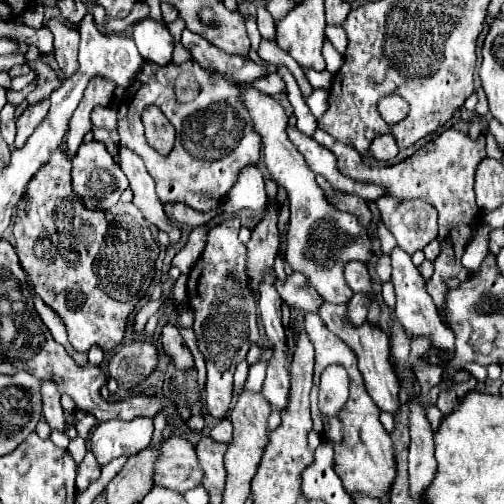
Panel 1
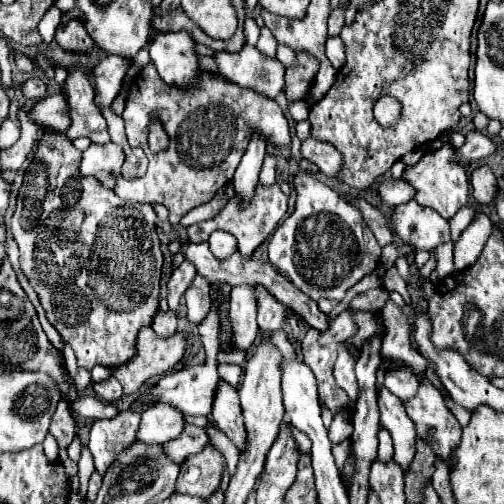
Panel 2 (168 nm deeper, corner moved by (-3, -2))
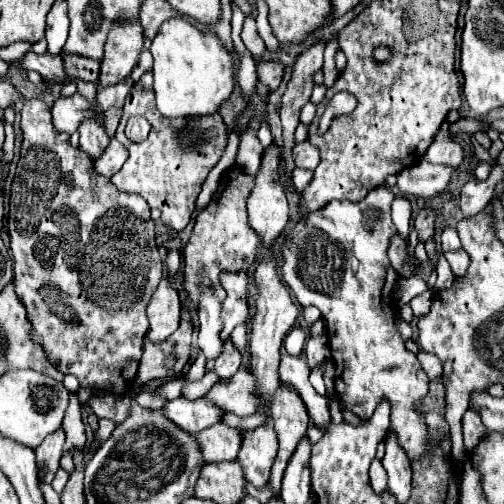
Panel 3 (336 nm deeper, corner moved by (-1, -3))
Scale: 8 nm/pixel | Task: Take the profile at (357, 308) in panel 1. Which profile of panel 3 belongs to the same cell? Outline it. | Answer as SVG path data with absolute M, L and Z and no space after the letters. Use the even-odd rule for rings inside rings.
M310 336L310 340L306 342L306 362L310 368L314 368L316 364L324 362L324 358L328 356L330 348L328 348L328 338L326 336Z

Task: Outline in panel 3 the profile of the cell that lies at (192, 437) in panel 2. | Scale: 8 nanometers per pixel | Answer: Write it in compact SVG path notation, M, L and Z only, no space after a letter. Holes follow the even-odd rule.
M214 424L196 434L200 450L206 462L222 462L236 460L238 448L242 446L242 436L238 428L230 428L226 424Z

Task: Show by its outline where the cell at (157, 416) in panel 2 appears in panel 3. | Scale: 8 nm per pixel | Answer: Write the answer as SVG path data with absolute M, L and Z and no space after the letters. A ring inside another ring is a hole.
M198 398L198 400L170 400L164 408L164 414L178 424L182 430L190 434L198 434L200 430L222 422L224 408L218 408L214 402L208 398Z

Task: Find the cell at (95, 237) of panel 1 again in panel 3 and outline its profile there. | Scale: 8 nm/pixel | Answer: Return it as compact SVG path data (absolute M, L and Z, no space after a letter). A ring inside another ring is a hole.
M38 98L24 102L24 108L20 112L20 128L22 128L22 150L20 150L20 160L16 164L14 180L10 186L10 210L8 210L8 234L10 234L10 250L14 256L14 288L18 292L18 300L22 300L28 322L32 326L30 338L44 348L48 362L60 370L62 374L72 374L78 378L82 388L92 388L96 394L112 394L112 396L122 396L134 386L134 376L138 374L138 364L142 358L142 346L144 346L144 336L148 332L148 316L146 316L146 306L150 302L150 296L154 288L158 286L162 278L162 260L158 254L158 246L154 242L154 222L150 218L150 208L146 200L138 194L126 194L114 188L110 178L100 176L94 172L94 162L86 152L72 148L70 136L64 132L54 130L52 124L52 114L50 106Z

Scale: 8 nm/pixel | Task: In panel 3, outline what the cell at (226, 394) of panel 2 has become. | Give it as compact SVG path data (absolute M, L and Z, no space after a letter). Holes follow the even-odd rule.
M268 422L252 432L242 432L242 448L238 454L238 462L244 468L246 480L254 488L268 486L270 468L274 464L278 450L278 440L274 426Z

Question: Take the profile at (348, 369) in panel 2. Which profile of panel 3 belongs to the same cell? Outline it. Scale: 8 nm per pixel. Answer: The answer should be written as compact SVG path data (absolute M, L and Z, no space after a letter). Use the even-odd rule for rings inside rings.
M378 186L378 188L372 188L372 190L368 192L368 196L366 196L362 202L348 202L348 200L330 202L330 204L326 204L322 210L308 214L308 218L304 218L302 222L298 222L298 224L294 226L294 230L290 232L290 236L286 238L286 242L284 242L284 246L282 246L282 256L284 256L284 260L282 260L282 280L290 286L290 290L294 292L294 296L296 296L296 300L298 300L300 306L310 306L310 304L316 306L316 308L320 310L320 314L322 314L322 320L326 322L326 336L328 336L332 360L334 360L334 364L336 364L336 378L334 378L336 396L338 396L338 398L344 402L344 406L346 406L350 412L354 412L360 420L368 420L368 418L374 414L376 406L378 406L382 400L388 400L388 402L390 402L390 428L388 428L388 432L394 432L394 434L398 436L398 444L402 444L402 448L406 450L406 454L408 454L410 460L418 460L418 458L422 456L422 452L426 454L426 450L428 450L430 446L428 446L428 440L426 440L424 416L414 410L414 402L420 402L420 400L426 396L426 390L428 390L428 376L426 376L426 372L422 370L422 366L420 366L420 362L416 360L416 356L406 350L404 340L400 338L400 332L398 332L398 328L396 328L396 316L398 316L398 312L396 312L396 304L394 304L392 294L394 294L394 288L396 288L398 274L396 274L396 270L390 266L390 260L388 260L388 254L386 254L386 250L388 250L388 246L390 246L390 236L396 234L396 226L394 226L394 222L392 222L392 218L390 218L390 204L392 204L392 200L394 200L394 192L392 192L392 198L390 198L390 188Z

